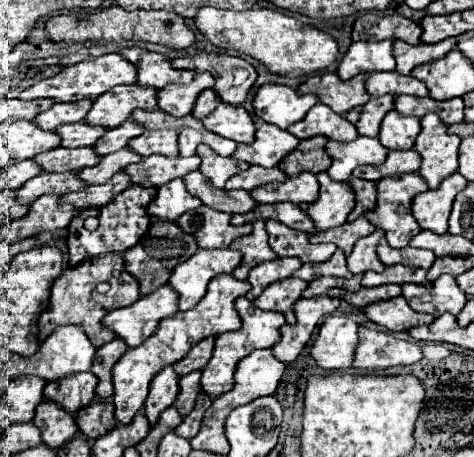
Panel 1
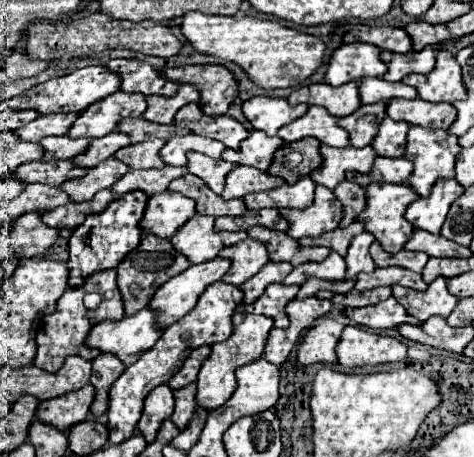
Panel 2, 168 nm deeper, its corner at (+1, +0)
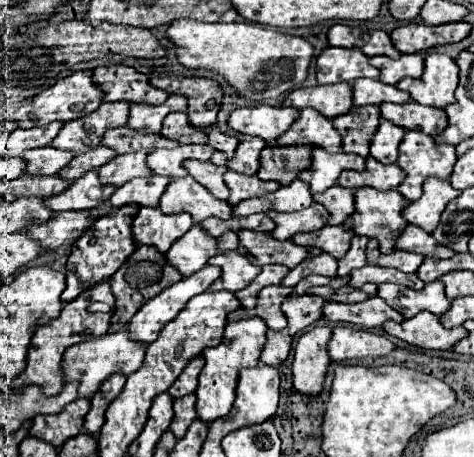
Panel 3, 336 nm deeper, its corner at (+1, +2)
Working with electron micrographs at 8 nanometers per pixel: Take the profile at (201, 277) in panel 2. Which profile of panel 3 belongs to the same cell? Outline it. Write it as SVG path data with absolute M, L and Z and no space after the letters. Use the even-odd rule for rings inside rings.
M206 265L204 269L196 271L194 275L184 277L184 279L180 279L178 283L174 283L172 287L164 289L164 291L158 293L154 299L146 301L146 305L142 305L142 309L140 309L140 311L132 317L132 321L128 323L132 337L138 339L138 341L142 341L142 343L152 343L152 341L158 337L158 333L162 331L162 327L164 327L166 323L170 323L170 321L186 307L186 303L188 303L194 295L204 293L218 277L220 277L220 267L216 267L216 265Z

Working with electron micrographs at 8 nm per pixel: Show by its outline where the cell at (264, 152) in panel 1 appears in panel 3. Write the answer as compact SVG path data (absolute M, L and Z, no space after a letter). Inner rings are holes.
M252 137L252 139L246 139L238 145L236 149L236 155L232 159L224 157L222 151L216 151L212 155L212 163L214 165L226 165L228 169L234 169L238 173L246 173L246 175L254 175L258 173L260 169L260 151L266 147L266 141L264 139L258 139L258 137Z

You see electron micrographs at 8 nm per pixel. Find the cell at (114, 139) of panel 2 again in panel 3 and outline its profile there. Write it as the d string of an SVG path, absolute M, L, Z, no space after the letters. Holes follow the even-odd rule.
M98 145L86 153L80 153L76 155L58 175L62 175L62 179L68 179L68 181L76 181L78 177L82 177L86 171L92 171L92 169L100 169L106 161L114 159L116 157L116 151L112 147L106 147L106 145Z

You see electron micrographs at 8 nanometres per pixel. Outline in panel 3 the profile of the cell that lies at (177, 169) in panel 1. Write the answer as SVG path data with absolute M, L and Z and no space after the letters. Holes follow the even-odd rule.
M164 175L134 177L132 181L124 183L122 187L118 187L112 193L110 203L112 203L112 207L122 207L128 203L136 203L136 205L144 205L144 207L158 207L158 201L170 181L172 181L172 177L164 177Z

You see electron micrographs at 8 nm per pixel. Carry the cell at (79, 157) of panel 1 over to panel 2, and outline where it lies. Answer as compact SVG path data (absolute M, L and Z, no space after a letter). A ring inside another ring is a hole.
M32 161L32 163L24 163L22 167L18 167L18 171L14 171L14 175L8 175L8 177L16 177L18 181L24 181L24 183L62 185L66 179L76 179L82 175L86 175L86 169L72 165L72 161Z

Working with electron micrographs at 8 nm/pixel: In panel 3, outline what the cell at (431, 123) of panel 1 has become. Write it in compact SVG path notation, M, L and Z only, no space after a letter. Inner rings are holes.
M408 131L400 143L400 155L396 161L406 171L406 179L398 185L398 191L410 201L420 199L424 179L450 179L456 159L454 145L436 143L422 131Z

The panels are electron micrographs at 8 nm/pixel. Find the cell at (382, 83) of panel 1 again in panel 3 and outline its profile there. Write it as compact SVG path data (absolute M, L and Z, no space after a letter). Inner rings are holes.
M358 79L354 81L354 105L380 105L384 101L390 103L408 103L410 93L396 89L396 85L386 85L378 79Z

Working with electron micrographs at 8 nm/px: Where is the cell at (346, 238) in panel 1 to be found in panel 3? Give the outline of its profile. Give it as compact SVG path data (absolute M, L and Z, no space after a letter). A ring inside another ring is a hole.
M326 225L320 231L298 233L292 237L292 241L298 245L306 245L306 247L318 247L334 255L336 259L342 259L348 253L352 237L354 237L354 231L346 229L344 225Z

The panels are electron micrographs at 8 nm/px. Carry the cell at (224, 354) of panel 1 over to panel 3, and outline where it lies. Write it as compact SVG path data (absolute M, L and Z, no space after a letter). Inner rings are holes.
M250 317L250 319L242 319L242 321L232 321L226 325L226 331L224 331L224 339L218 347L210 347L206 349L202 355L204 355L204 369L200 373L200 383L198 383L198 389L196 389L196 411L198 411L198 417L206 423L218 419L218 417L224 417L232 403L234 403L234 397L236 397L236 379L238 379L238 371L242 367L256 367L258 361L260 361L260 351L262 351L262 345L266 343L266 323L258 317Z

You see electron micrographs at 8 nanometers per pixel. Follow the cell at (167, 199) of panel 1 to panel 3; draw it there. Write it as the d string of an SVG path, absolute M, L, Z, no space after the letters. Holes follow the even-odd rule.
M140 207L132 223L132 235L140 245L154 245L166 253L170 245L180 239L194 225L188 213L166 215L160 207Z

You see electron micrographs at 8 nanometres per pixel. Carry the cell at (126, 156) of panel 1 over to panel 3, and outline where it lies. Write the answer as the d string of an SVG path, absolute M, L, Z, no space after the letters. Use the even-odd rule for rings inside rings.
M90 171L86 175L82 175L78 181L74 181L66 191L48 197L46 205L50 205L50 209L54 211L80 211L80 209L94 209L96 205L100 205L104 199L108 199L114 193L114 185L102 185L100 183L100 175L98 171ZM90 189L100 189L98 195L92 193L88 195Z

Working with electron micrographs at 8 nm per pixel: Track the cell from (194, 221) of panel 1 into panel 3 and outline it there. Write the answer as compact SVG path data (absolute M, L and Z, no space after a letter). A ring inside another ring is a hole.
M196 223L186 235L182 235L182 239L172 243L166 257L170 257L170 263L178 265L178 271L188 277L190 273L202 269L212 255L236 249L238 243L240 241L234 231L226 231L222 237L216 239L208 235L200 223Z

